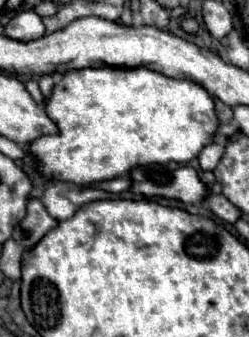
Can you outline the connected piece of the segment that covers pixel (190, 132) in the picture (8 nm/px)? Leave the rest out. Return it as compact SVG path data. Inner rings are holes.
M103 66L103 68L69 70L69 72L63 74L61 82L53 88L53 94L51 94L51 98L47 100L45 112L47 112L49 118L59 126L61 134L37 138L37 140L29 146L29 148L31 148L31 156L35 158L37 168L39 168L39 172L41 172L45 178L61 180L61 182L71 182L71 184L77 184L77 186L93 184L93 182L101 182L101 180L109 180L109 178L117 178L117 176L125 176L125 174L127 174L131 168L135 168L135 166L167 164L167 162L187 164L187 162L191 162L193 158L199 156L201 148L205 148L207 144L217 142L215 132L217 132L217 128L219 128L219 120L217 120L217 114L215 114L215 98L213 98L203 86L199 86L199 84L195 84L195 82L189 82L189 80L175 80L175 78L163 76L163 74L155 72L155 70L149 70L149 68L115 68L115 66Z

